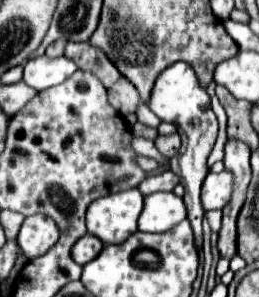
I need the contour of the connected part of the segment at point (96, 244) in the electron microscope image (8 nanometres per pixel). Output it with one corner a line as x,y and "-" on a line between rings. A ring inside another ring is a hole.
85,234
83,238
79,238
73,248
71,248
71,258
79,264
79,266
85,266
87,262
91,262
103,248
103,242
93,236
93,234

